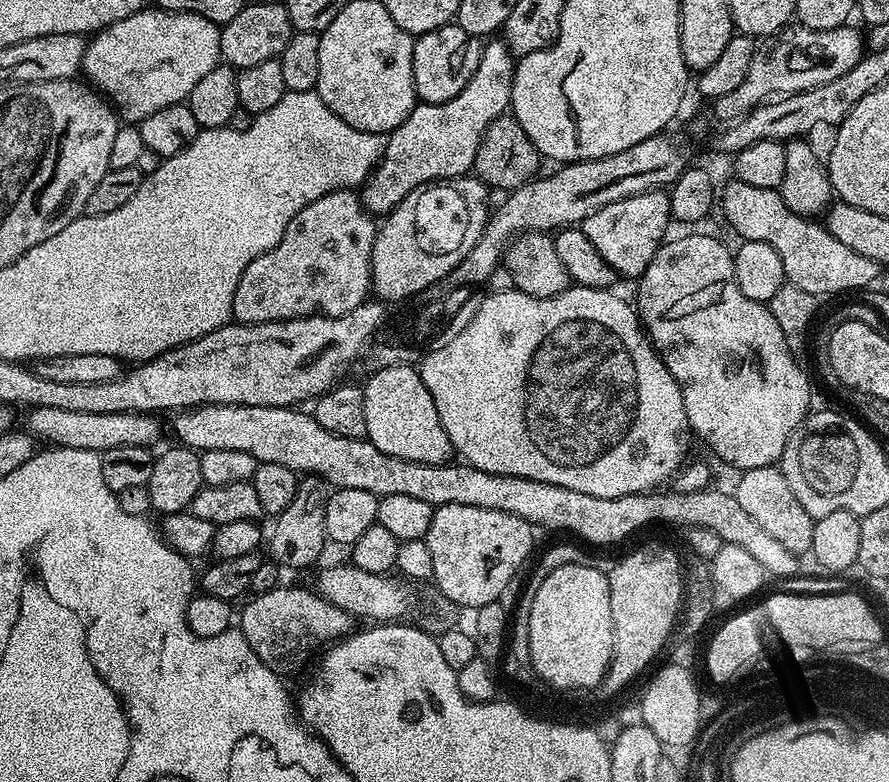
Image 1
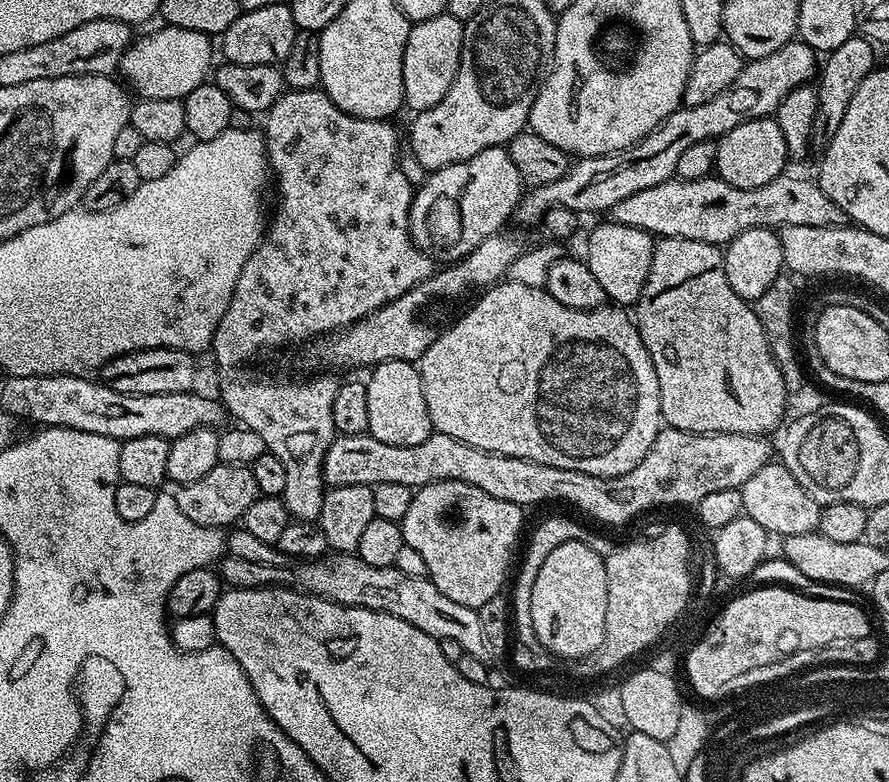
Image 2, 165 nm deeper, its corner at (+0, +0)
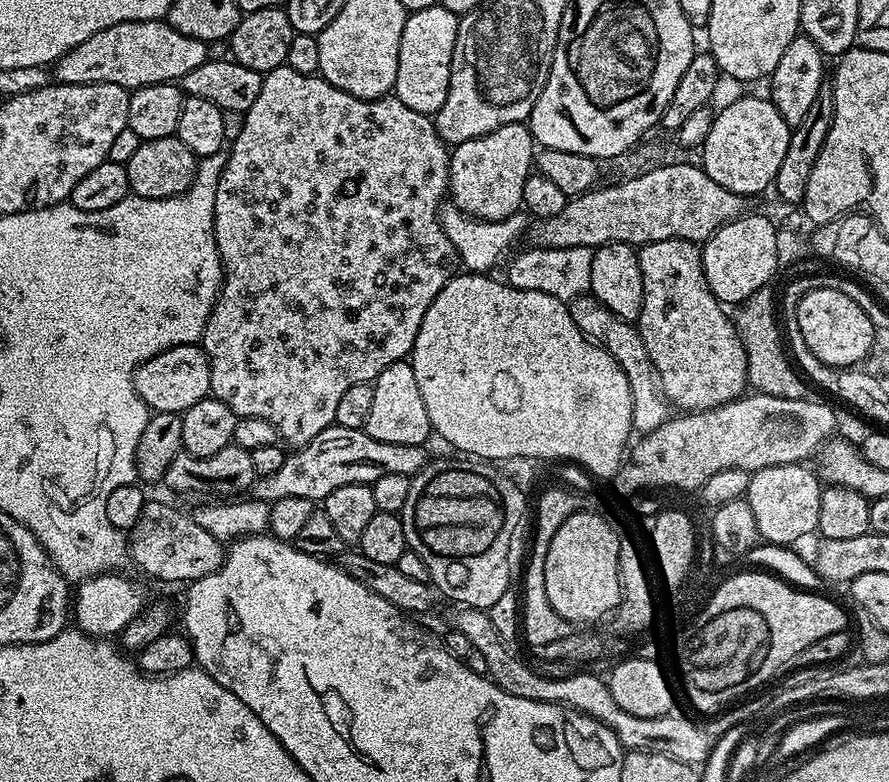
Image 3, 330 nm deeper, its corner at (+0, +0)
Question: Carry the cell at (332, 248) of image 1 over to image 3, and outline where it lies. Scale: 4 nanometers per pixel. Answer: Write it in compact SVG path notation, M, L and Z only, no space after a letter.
M287 66L264 73L262 91L244 116L242 134L227 149L214 194L214 238L220 264L224 267L224 281L220 283L220 295L204 327L202 347L210 362L211 395L226 402L237 418L266 418L266 422L276 425L277 437L295 450L305 448L322 430L335 425L334 410L350 386L372 384L386 366L411 353L418 338L418 326L422 326L430 302L434 302L442 286L457 275L456 250L439 224L439 206L448 192L450 148L438 134L432 116L410 110L395 94L376 100L354 98L354 94L338 90L338 86L326 82L319 74L298 74L298 70Z

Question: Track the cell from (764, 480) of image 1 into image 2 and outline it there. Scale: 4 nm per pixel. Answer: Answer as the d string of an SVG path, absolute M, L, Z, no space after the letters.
M770 462L750 478L740 488L742 494L743 515L754 518L758 526L765 528L773 537L783 538L794 534L814 532L820 526L820 510L822 505L814 502L802 486L798 486L798 478L786 470L786 466L779 462Z

